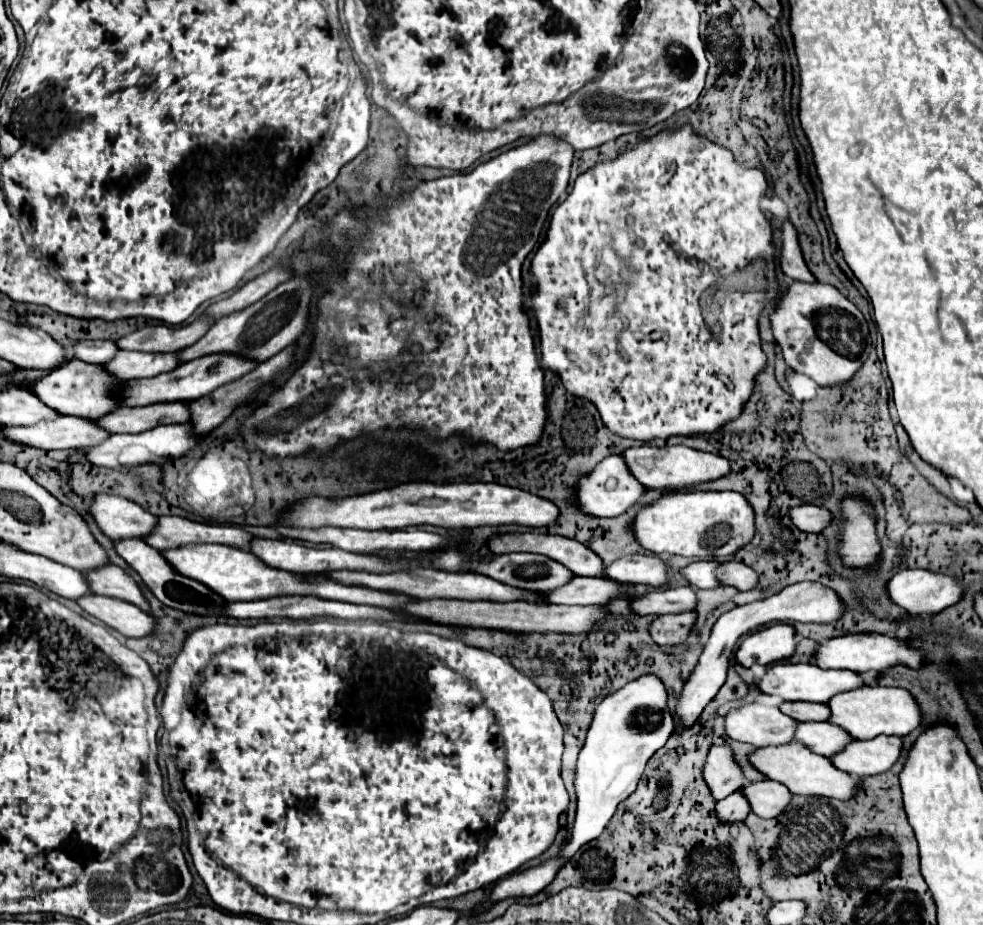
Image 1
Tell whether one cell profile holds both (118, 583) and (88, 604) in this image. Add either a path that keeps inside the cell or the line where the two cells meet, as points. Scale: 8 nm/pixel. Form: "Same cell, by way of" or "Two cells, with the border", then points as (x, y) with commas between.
Two cells, with the border (95, 593), (125, 600), (130, 602), (130, 604), (135, 604), (145, 613), (151, 614)

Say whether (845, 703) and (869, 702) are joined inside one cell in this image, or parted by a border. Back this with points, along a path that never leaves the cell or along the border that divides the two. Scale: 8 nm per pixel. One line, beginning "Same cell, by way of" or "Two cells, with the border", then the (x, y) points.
Same cell, by way of (857, 703)

